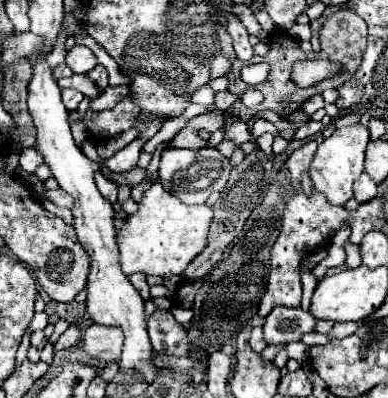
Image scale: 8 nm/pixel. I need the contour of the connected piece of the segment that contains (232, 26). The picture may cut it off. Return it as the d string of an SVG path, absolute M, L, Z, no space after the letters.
M231 16L231 22L229 22L229 34L233 38L233 48L235 48L235 54L239 60L251 60L253 58L253 46L249 42L249 32L247 28L241 24L239 18L233 18Z

